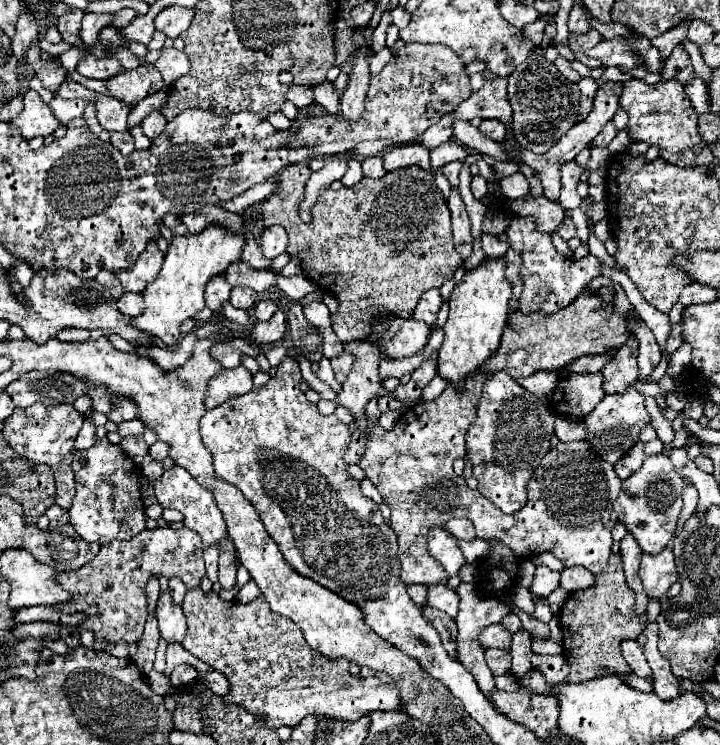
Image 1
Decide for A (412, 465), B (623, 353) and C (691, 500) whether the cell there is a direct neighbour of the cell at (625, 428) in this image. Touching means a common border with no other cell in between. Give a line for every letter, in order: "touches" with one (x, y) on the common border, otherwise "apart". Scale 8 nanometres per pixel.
A: touches (597, 454)
B: touches (618, 391)
C: apart

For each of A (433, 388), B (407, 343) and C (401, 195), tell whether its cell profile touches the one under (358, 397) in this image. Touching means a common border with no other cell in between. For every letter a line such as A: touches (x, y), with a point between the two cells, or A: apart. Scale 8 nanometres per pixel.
A: apart
B: touches (375, 343)
C: touches (355, 340)

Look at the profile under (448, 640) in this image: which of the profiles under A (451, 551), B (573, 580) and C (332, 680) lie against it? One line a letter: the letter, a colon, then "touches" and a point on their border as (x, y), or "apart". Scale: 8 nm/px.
A: apart
B: apart
C: apart

